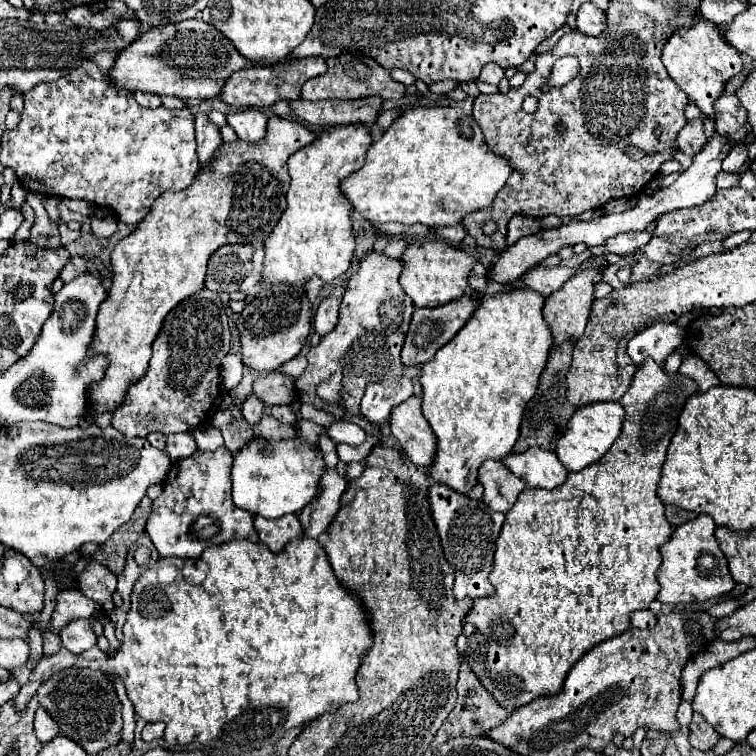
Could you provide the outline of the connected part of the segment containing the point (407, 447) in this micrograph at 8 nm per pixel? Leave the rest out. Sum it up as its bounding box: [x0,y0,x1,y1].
[390,395,436,467]

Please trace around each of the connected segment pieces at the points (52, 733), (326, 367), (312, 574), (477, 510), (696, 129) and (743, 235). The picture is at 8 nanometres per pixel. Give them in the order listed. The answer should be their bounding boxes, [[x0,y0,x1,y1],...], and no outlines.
[[34,707,58,743],[296,253,414,409],[12,537,372,755],[428,483,504,601],[676,119,706,157],[723,231,751,251]]

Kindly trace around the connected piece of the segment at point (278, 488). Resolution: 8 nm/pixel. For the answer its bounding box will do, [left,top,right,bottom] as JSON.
[232,435,324,519]

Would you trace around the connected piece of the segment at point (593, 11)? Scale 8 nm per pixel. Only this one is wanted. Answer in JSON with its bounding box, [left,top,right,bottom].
[576,3,606,35]

